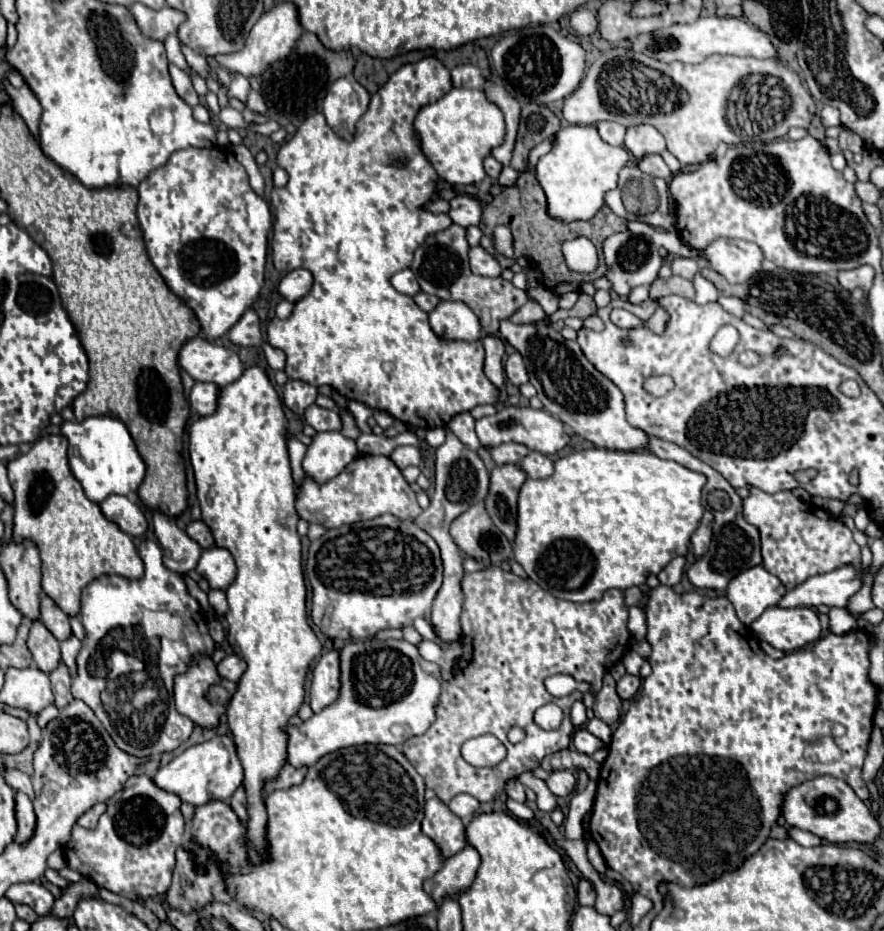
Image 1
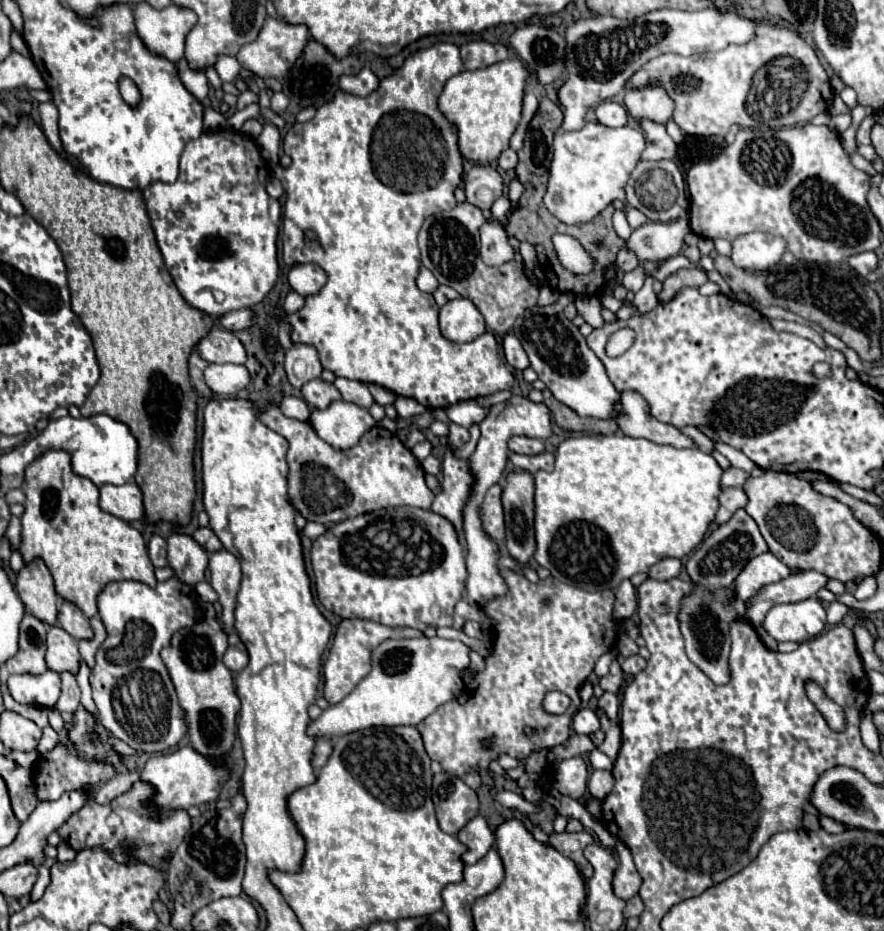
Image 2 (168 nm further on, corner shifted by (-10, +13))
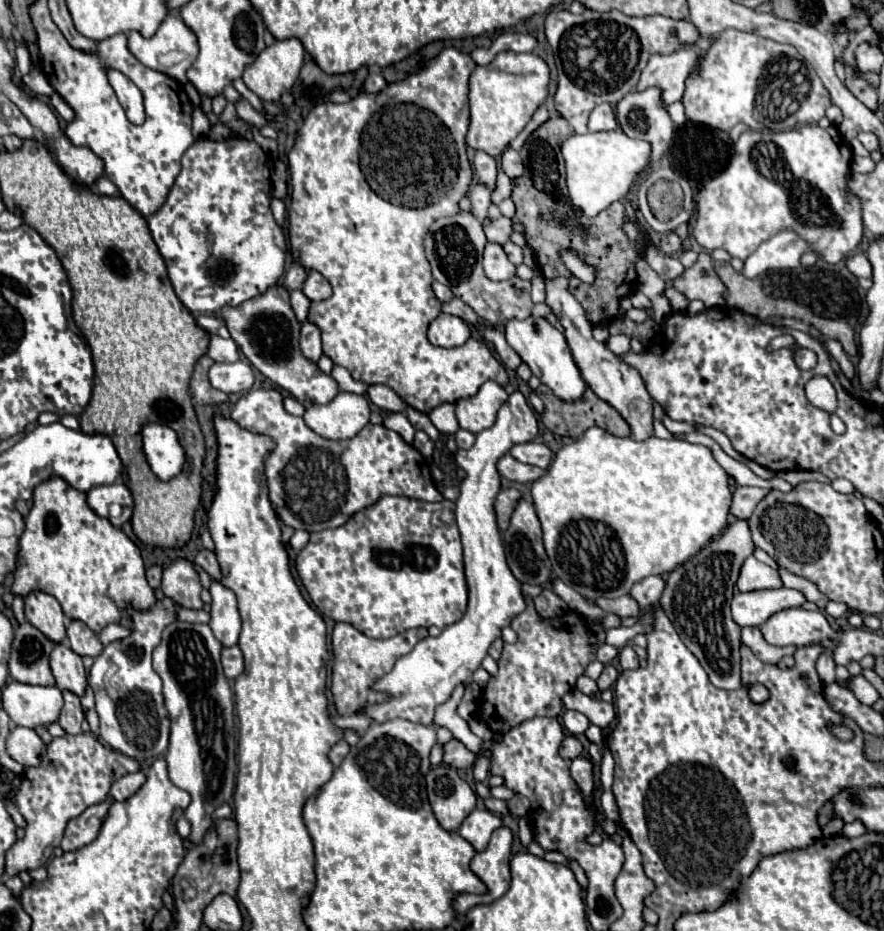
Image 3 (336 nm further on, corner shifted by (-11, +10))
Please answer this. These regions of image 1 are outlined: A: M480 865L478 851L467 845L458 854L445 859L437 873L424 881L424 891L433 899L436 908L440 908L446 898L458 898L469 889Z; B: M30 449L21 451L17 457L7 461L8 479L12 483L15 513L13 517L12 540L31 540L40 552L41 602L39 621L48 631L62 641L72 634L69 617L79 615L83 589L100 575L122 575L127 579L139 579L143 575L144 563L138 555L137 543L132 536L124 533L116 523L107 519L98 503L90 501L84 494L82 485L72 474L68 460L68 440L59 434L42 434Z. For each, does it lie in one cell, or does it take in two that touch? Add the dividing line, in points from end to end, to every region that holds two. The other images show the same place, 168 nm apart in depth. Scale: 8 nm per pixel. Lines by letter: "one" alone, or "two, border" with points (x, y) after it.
A: one
B: two, border (42, 592), (45, 592), (69, 616)

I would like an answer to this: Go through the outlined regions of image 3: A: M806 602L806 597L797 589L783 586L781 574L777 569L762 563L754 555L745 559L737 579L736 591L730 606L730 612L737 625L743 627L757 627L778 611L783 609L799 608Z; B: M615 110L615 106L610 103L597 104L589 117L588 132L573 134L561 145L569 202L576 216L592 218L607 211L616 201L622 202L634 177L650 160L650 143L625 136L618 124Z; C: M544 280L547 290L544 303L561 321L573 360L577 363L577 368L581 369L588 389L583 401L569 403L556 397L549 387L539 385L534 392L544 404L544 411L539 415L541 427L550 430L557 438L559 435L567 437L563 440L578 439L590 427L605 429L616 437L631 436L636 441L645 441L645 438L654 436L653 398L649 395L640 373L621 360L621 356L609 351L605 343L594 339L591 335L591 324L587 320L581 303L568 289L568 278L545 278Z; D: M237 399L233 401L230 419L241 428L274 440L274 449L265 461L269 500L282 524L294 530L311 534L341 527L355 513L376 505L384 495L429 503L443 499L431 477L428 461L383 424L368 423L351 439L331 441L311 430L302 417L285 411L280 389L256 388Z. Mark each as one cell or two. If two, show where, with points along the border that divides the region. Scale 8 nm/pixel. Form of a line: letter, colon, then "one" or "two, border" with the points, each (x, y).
A: two, border (783, 587), (759, 589), (736, 591)
B: two, border (619, 128), (603, 131), (588, 132)
C: two, border (588, 388), (616, 410), (629, 427), (631, 435)
D: one

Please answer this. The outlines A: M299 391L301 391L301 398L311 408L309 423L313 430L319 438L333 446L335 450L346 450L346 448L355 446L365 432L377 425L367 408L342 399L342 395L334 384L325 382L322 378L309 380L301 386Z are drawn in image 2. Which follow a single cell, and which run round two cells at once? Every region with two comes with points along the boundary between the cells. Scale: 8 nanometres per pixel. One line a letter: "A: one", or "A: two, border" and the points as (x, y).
A: two, border (341, 399), (332, 401), (322, 408), (313, 407), (311, 409)

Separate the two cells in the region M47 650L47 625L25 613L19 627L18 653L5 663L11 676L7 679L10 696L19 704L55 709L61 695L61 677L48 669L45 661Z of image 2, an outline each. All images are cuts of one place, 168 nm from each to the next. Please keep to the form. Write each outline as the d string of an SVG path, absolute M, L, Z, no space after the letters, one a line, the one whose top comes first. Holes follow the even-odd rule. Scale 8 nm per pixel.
M25 613L19 627L18 653L5 663L8 672L14 674L40 675L47 672L47 625L38 618Z
M48 670L44 674L14 674L7 679L10 696L19 704L55 709L61 695L61 677Z

